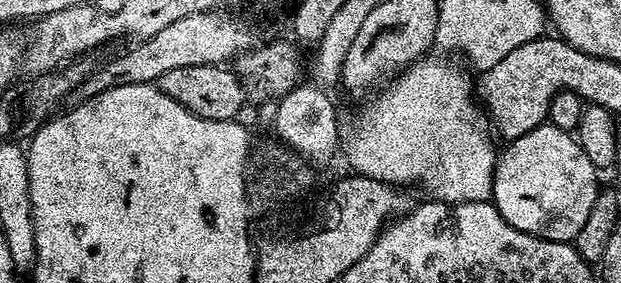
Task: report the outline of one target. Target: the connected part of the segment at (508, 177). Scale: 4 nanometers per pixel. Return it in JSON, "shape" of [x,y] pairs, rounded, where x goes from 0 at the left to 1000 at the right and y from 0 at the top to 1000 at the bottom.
{"shape":[[[878,438],[847,466],[841,481],[823,491],[810,519],[799,576],[799,604],[792,625],[791,710],[829,813],[839,813],[862,841],[878,841],[887,855],[926,859],[931,820],[950,777],[950,735],[957,735],[957,707],[963,682],[960,625],[963,604],[950,580],[950,551],[937,537],[934,505],[916,463],[887,438]]]}

